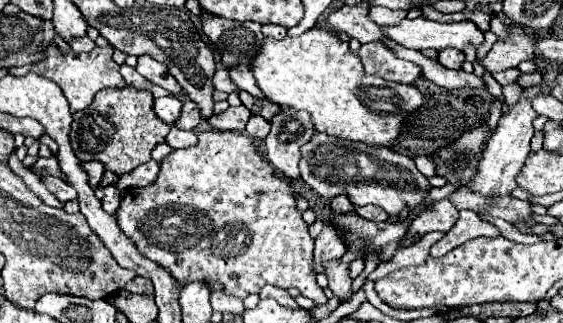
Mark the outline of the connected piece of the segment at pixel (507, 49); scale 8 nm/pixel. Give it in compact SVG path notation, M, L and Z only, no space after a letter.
M515 28L511 32L511 40L499 40L497 44L493 44L493 48L487 52L487 56L483 60L479 60L479 64L487 72L495 74L495 72L519 66L523 60L531 60L533 54L535 54L533 36Z

